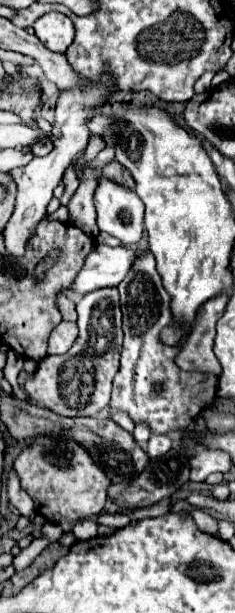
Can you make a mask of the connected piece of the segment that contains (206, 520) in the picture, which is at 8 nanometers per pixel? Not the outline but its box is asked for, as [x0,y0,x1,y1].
[192,510,218,534]

